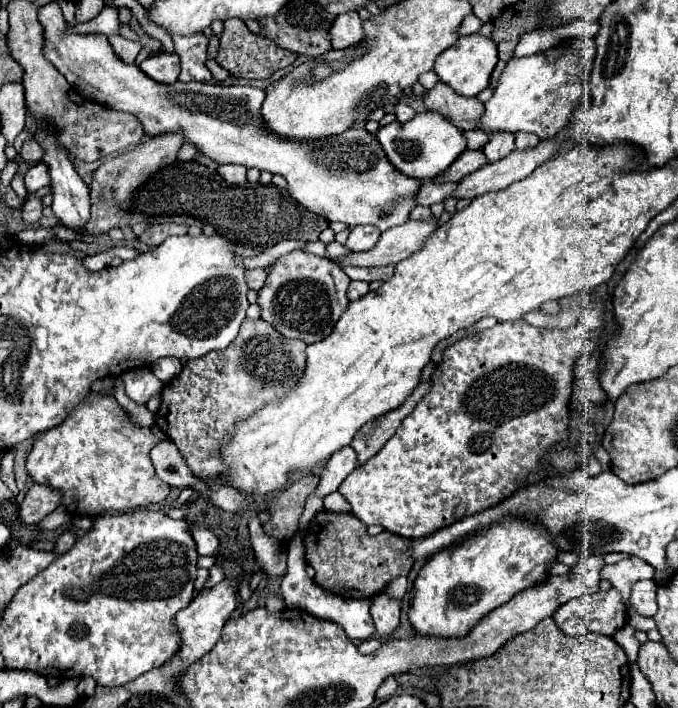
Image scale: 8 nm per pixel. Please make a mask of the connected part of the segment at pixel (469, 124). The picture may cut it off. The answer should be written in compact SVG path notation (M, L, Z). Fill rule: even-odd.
M438 82L432 90L424 96L426 110L434 110L444 114L454 126L460 130L474 130L478 128L480 116L484 114L484 104L476 98L458 96L452 88L448 88L444 82Z

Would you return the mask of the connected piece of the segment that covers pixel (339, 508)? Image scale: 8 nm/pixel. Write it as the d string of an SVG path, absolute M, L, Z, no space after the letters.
M338 490L332 492L332 494L328 494L328 496L324 498L324 506L326 506L328 512L350 512L348 500L346 500Z

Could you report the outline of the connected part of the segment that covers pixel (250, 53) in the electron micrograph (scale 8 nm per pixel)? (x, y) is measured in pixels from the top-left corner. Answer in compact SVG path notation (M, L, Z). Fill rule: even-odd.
M232 18L224 22L224 34L220 38L220 50L216 56L216 62L230 72L230 76L236 78L248 78L248 80L258 80L258 78L268 78L274 70L290 66L296 60L294 52L288 52L280 46L276 46L270 38L266 36L256 36L252 34L244 22L238 18Z

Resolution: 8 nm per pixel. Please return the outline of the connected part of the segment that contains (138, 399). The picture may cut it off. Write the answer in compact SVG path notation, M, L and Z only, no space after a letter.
M148 368L126 370L122 374L122 380L126 384L126 394L136 404L146 404L156 392L162 390L162 382Z

